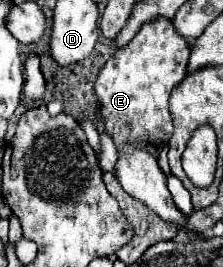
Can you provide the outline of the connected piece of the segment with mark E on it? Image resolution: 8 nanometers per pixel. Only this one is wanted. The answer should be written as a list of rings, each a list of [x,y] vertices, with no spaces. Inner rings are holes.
[[[156,18],[154,22],[146,22],[142,30],[104,64],[94,82],[94,92],[106,134],[110,134],[118,148],[144,148],[154,156],[162,152],[174,134],[174,122],[168,110],[170,92],[184,80],[188,56],[190,42],[180,38],[170,20]]]

